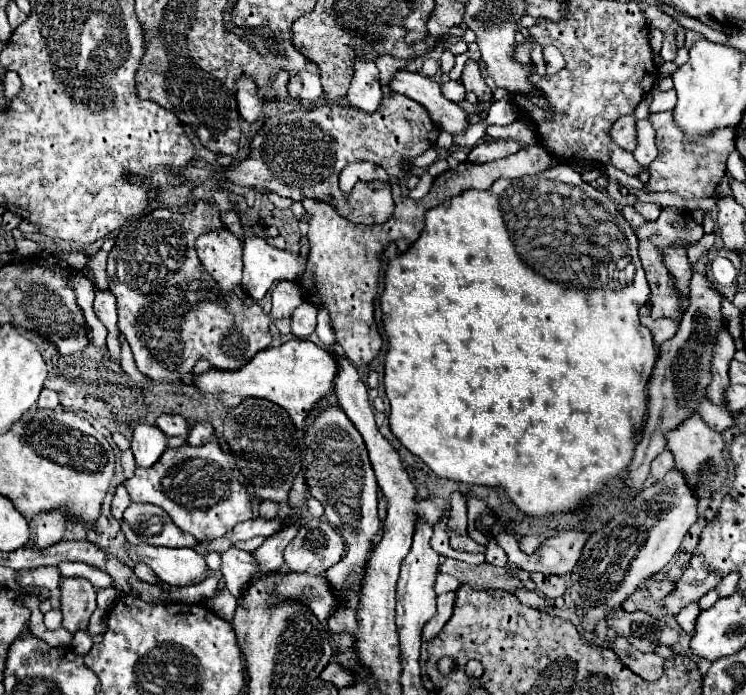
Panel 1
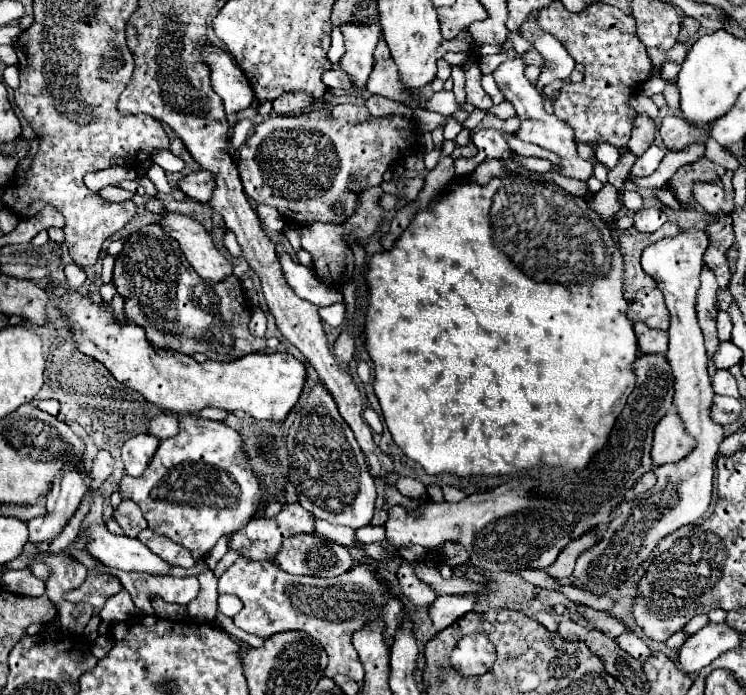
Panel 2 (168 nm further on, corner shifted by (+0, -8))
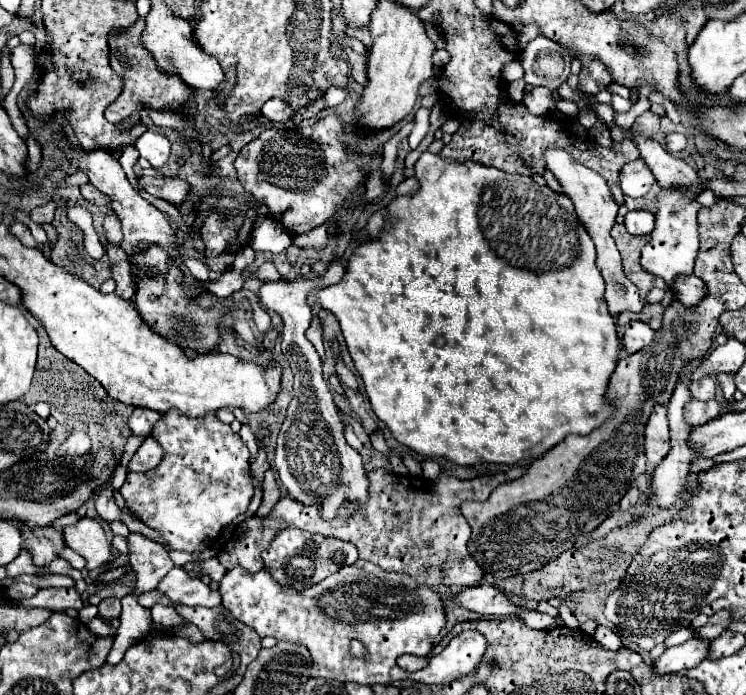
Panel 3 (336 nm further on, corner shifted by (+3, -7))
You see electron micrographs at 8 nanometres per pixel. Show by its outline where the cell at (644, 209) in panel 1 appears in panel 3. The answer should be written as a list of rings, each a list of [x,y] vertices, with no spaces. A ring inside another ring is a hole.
[[[646,209],[630,211],[624,217],[624,227],[632,235],[648,235],[648,233],[652,233],[654,223],[656,223],[656,215],[650,213],[650,211],[646,211]]]

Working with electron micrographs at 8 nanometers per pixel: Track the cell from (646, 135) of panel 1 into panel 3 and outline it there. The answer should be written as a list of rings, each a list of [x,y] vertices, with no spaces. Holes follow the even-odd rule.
[[[636,159],[636,161],[630,161],[622,167],[620,171],[620,187],[622,187],[622,193],[632,197],[632,199],[640,199],[644,197],[650,187],[654,185],[654,175],[652,171],[648,169],[648,165],[644,163],[644,159]]]

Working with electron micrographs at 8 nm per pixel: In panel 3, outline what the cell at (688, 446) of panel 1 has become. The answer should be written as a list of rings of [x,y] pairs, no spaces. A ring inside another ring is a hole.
[[[660,405],[660,407],[654,407],[648,423],[646,423],[646,457],[650,463],[660,463],[664,459],[664,455],[668,453],[670,449],[670,443],[668,443],[668,419],[666,419],[666,407]]]

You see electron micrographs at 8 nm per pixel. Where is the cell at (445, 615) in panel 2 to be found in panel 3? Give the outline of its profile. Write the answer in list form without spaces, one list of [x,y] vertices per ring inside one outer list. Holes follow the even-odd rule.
[[[476,585],[466,587],[462,593],[452,597],[452,601],[460,607],[476,611],[480,615],[518,615],[520,607],[512,605],[504,593],[492,585]]]

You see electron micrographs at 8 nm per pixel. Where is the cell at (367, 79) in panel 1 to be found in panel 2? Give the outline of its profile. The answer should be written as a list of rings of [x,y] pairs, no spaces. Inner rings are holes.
[[[367,20],[367,24],[345,24],[341,32],[347,50],[341,60],[341,70],[353,78],[355,96],[363,98],[365,84],[373,68],[373,50],[381,36],[381,28],[373,20]]]

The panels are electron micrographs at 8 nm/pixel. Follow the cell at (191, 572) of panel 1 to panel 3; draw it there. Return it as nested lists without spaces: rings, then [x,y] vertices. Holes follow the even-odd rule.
[[[82,517],[78,523],[64,527],[62,533],[64,533],[66,545],[86,559],[88,571],[92,571],[104,563],[112,563],[120,557],[120,553],[114,555],[112,543],[106,539],[98,519]]]

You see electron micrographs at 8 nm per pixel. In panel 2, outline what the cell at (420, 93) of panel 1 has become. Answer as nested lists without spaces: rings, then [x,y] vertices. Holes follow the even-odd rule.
[[[375,60],[373,72],[367,80],[367,90],[371,94],[381,94],[389,100],[397,100],[407,104],[409,108],[417,110],[417,100],[409,96],[409,92],[403,88],[399,76],[397,76],[397,66],[393,60]]]

